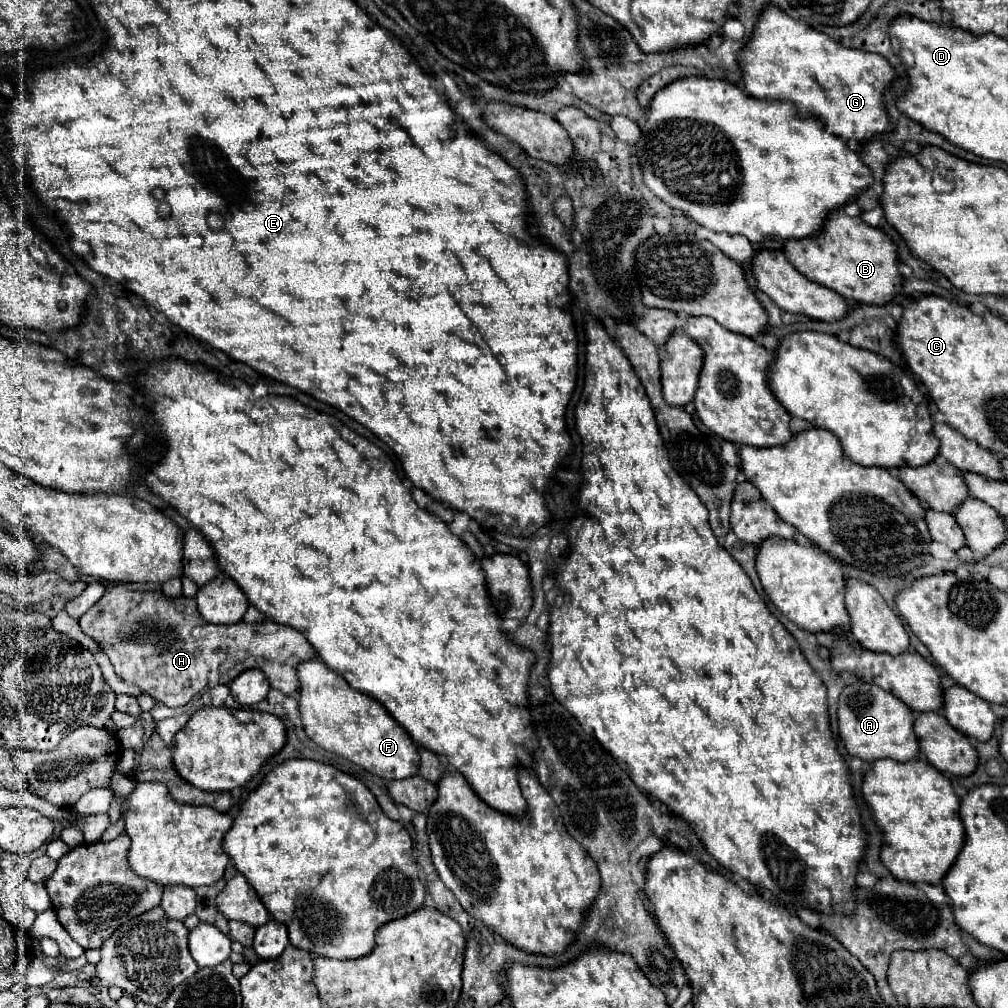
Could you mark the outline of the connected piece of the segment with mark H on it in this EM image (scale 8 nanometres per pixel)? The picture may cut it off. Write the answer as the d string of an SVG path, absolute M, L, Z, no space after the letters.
M121 585L107 589L107 593L95 603L81 619L79 625L83 633L97 641L101 651L111 659L115 673L129 685L137 685L143 693L149 693L155 701L167 707L187 705L197 693L211 689L215 685L231 685L233 679L245 669L259 669L273 689L291 695L299 689L295 667L297 663L311 659L315 655L313 647L303 639L303 635L291 627L279 625L271 619L261 623L233 623L233 625L213 625L201 619L193 599L187 597L165 597L159 591L129 591Z

